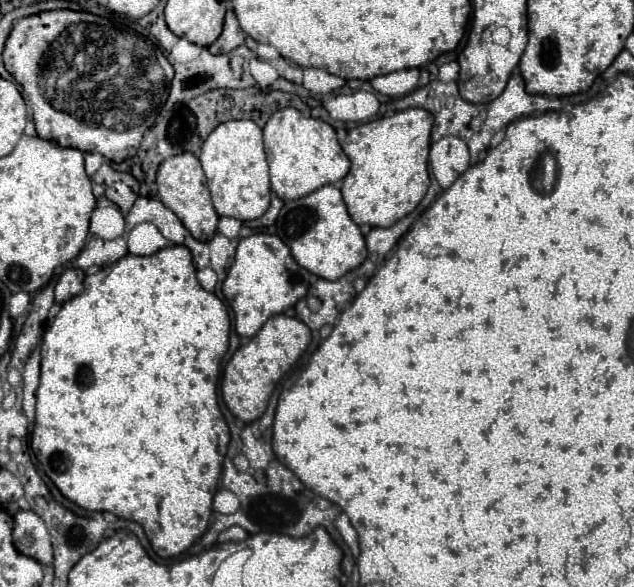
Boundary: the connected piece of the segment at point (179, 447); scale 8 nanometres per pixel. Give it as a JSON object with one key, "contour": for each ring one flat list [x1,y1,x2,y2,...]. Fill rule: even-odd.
{"contour":[[167,246,151,256,127,254,121,260,99,268,95,274,85,278,85,290,67,300,59,314,49,324,41,344,41,384,37,388,37,412,35,426,31,432,31,448,45,474,55,482,65,498,91,512,107,510,119,518,139,522,145,528,155,552,163,558,172,558,187,551,207,530,213,514,213,494,217,492,224,456,231,441,231,434,221,413,217,387,221,363,229,350,229,314,225,304,207,292,195,276,197,268,185,246]]}

